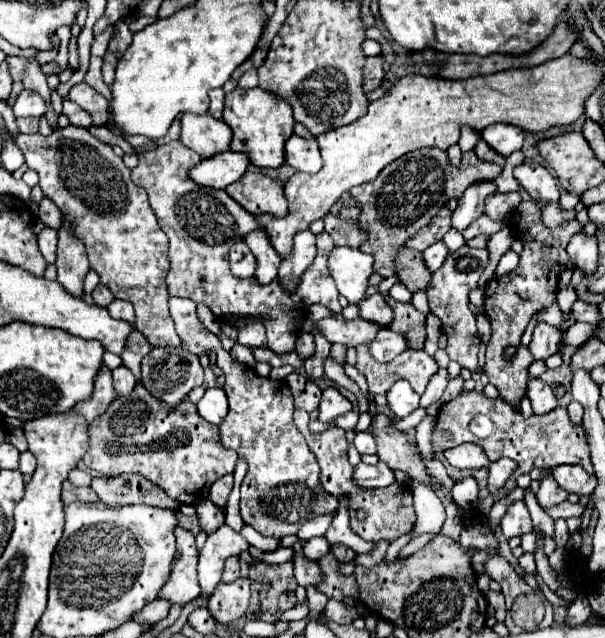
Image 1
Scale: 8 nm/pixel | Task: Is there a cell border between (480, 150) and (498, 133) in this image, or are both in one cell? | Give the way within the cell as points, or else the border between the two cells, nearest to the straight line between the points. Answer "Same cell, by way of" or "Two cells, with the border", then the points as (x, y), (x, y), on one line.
Two cells, with the border (481, 139), (485, 140), (485, 142), (495, 152), (497, 152), (497, 154), (500, 154), (501, 156), (504, 156), (506, 158)

